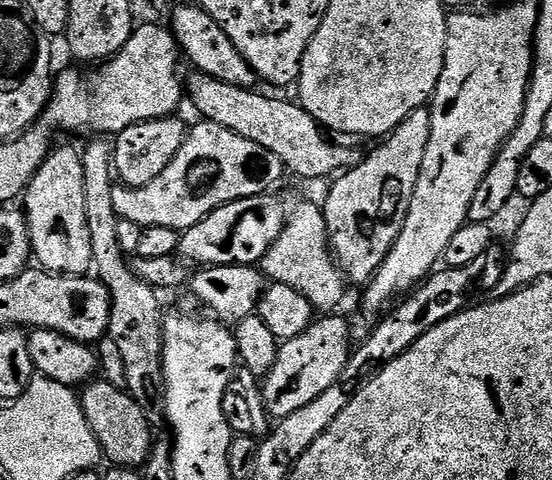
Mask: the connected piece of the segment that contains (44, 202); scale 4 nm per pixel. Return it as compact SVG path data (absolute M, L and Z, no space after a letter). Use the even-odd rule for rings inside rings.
M53 147L22 197L27 215L27 235L35 259L40 259L37 260L39 267L62 276L82 276L93 267L80 157L81 153L72 148Z

